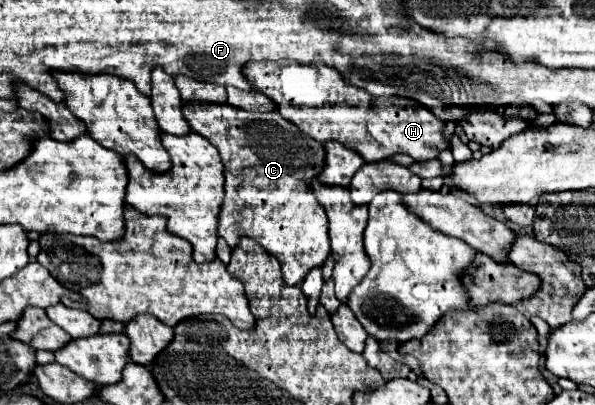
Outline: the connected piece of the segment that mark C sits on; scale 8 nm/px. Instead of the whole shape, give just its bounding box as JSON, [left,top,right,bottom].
[182,102,330,284]

